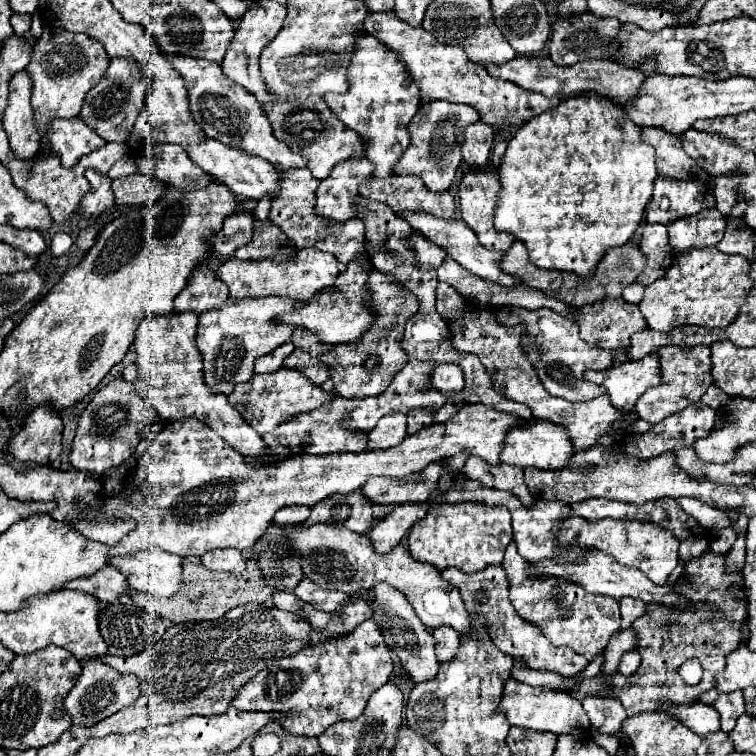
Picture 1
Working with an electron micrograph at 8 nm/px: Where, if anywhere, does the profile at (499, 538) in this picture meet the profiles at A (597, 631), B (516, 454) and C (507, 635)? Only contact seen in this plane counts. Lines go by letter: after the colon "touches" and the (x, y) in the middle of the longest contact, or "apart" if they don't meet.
A: touches (504, 552)
B: apart
C: touches (486, 566)

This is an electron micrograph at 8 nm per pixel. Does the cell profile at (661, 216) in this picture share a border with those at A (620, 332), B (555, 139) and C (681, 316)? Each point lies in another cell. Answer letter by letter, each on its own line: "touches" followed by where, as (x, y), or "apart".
A: apart
B: touches (650, 198)
C: apart

